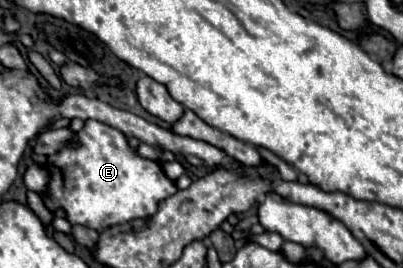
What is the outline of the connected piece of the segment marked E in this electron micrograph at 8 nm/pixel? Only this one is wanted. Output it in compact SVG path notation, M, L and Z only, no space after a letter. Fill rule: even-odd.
M85 120L83 130L59 152L47 156L45 166L49 172L47 190L41 194L45 206L51 212L61 208L71 224L81 224L97 232L135 218L151 218L159 202L177 192L175 182L167 178L161 164L141 158L121 130L99 120Z

